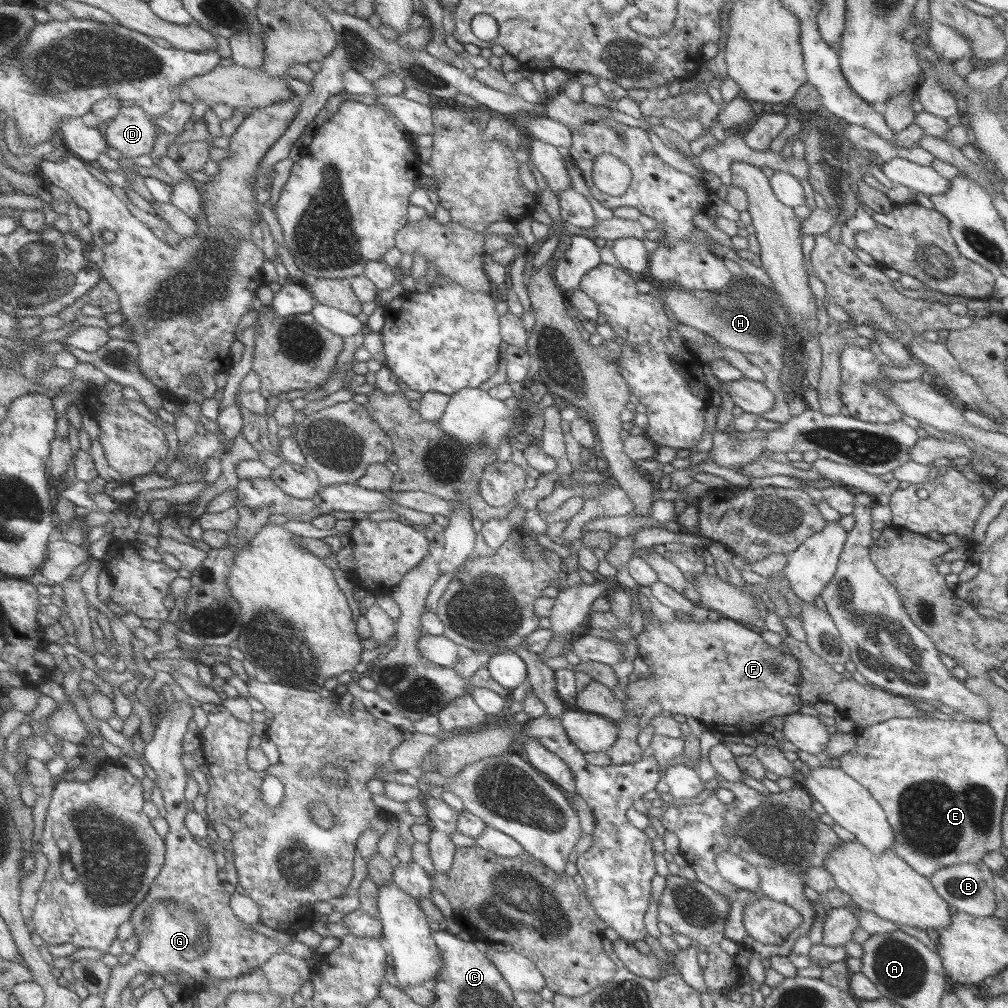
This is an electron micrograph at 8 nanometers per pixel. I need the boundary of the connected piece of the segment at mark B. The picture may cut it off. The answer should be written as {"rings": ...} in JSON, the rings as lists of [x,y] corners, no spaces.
{"rings":[[[982,861],[977,863],[962,863],[939,868],[929,876],[935,891],[947,902],[954,906],[960,913],[977,918],[988,918],[996,911],[995,884],[993,883],[995,873]]]}

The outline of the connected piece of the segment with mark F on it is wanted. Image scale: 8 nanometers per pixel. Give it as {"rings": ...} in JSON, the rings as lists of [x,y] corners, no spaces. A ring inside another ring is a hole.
{"rings":[[[640,605],[642,611],[644,629],[641,634],[637,637],[636,642],[638,642],[639,648],[639,658],[641,658],[646,665],[648,665],[649,673],[651,676],[647,676],[646,680],[639,680],[638,678],[632,678],[630,684],[626,688],[626,700],[623,702],[624,706],[624,719],[618,724],[619,733],[614,744],[605,752],[610,760],[610,765],[612,766],[622,766],[622,764],[634,764],[638,760],[642,760],[647,754],[640,749],[637,742],[637,735],[639,732],[638,722],[646,707],[652,702],[658,703],[662,710],[669,711],[673,715],[681,714],[686,717],[693,716],[704,724],[708,730],[714,732],[716,731],[719,735],[724,738],[737,738],[744,735],[750,735],[755,731],[767,728],[769,718],[773,716],[786,716],[788,714],[794,714],[801,710],[800,696],[798,696],[798,685],[802,681],[802,676],[800,676],[800,664],[796,662],[796,659],[791,655],[783,654],[780,648],[775,648],[774,646],[769,646],[764,642],[760,633],[750,630],[744,624],[740,624],[734,620],[726,619],[722,617],[718,622],[711,622],[707,620],[703,624],[696,624],[696,622],[683,622],[678,617],[674,619],[672,623],[661,623],[658,618],[651,615],[651,618],[643,613],[643,609]]]}

